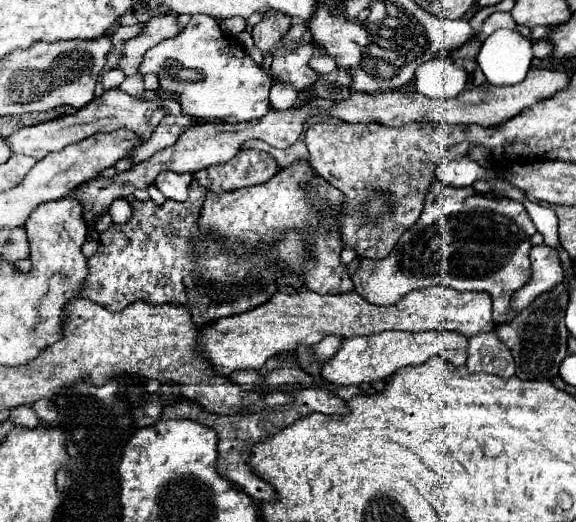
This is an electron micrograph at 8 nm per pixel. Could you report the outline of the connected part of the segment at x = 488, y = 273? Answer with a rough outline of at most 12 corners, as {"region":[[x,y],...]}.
{"region":[[434,181],[416,225],[352,281],[372,305],[484,291],[494,323],[532,277],[520,201]]}

